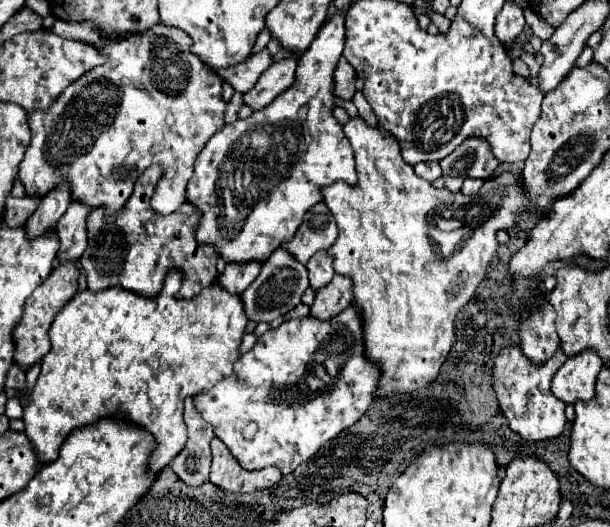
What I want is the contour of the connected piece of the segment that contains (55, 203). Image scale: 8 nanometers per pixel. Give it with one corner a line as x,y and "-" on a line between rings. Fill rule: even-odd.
58,186
56,190
52,190
44,198
40,198
38,210
26,222
28,236
38,238
40,234
44,234
44,230
54,230
58,220
64,216
68,204
70,204
68,186

